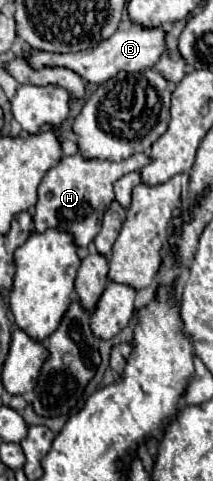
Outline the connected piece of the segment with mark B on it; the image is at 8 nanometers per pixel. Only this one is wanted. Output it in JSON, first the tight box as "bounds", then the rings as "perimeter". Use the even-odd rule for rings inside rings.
{"bounds":[25,25,165,85],"perimeter":[[[129,25],[127,29],[119,29],[109,39],[97,43],[93,49],[85,49],[85,51],[79,51],[79,53],[33,51],[25,57],[25,61],[33,69],[65,67],[65,69],[71,69],[77,75],[81,75],[85,81],[101,85],[103,81],[115,77],[115,73],[119,73],[119,71],[129,71],[131,73],[131,71],[141,71],[141,69],[153,67],[159,61],[163,51],[165,51],[165,33],[159,27],[145,31],[145,29],[139,29],[139,25]]]}

